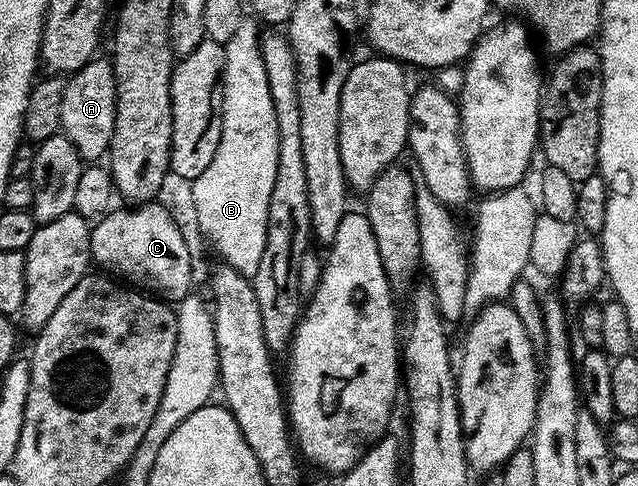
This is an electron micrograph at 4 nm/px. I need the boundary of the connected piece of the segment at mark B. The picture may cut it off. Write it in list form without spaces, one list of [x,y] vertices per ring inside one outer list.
[[[244,18],[240,22],[240,27],[232,38],[228,38],[226,45],[226,65],[222,75],[222,133],[220,134],[220,146],[216,146],[216,154],[212,157],[212,162],[208,162],[204,174],[196,178],[189,185],[190,200],[194,203],[194,212],[198,215],[198,220],[202,223],[202,232],[214,243],[216,251],[222,255],[221,259],[225,263],[232,265],[240,274],[253,278],[256,270],[260,270],[260,258],[264,258],[264,242],[268,234],[268,202],[272,198],[272,182],[276,182],[276,166],[278,165],[278,127],[276,126],[276,110],[272,106],[272,94],[268,90],[268,74],[264,70],[264,58],[262,57],[262,42],[260,39],[260,27],[257,19]]]

